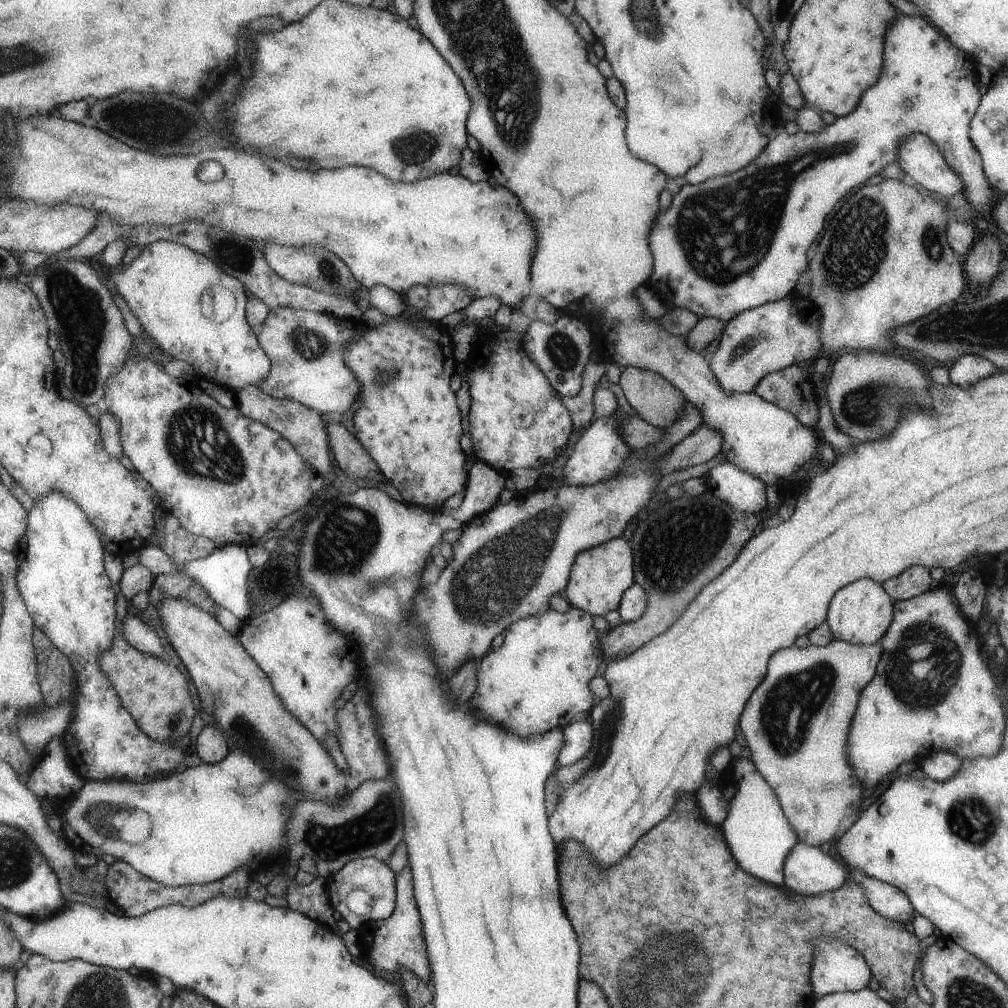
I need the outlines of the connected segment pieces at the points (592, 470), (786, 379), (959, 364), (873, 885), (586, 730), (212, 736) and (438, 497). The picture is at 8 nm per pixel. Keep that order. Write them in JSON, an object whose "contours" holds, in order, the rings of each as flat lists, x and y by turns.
{"contours":[[[618,412,610,416,597,417,575,436,572,437,572,444,569,447,569,456,563,470,561,470,561,482,567,486,592,485,603,482,617,474,621,464,625,464,625,458,629,456,631,448,617,432]],[[793,364,765,374,751,392,793,414,805,428,815,428,819,406,814,385,804,365]],[[962,354,948,364,949,380,951,384,959,388,969,388,977,380,983,380,998,371,993,368,991,361,984,357,970,354]],[[862,877,858,881,868,904,887,920,906,923,913,912,912,902,901,889,874,878]],[[573,721,563,727,564,744,560,748,557,762,561,767,569,766,581,760,592,746,593,727,591,721]],[[208,720,208,723,202,729,198,728,198,732,194,735,195,752,204,763,209,765,219,763,228,754,225,737,212,721]],[[403,316,383,317,383,324,381,326,375,326,375,328,366,328,362,325,354,324,354,331,358,334,359,338,351,338,347,340,343,346,341,346,341,358,345,360,345,366,353,372,353,376,357,378,359,384,359,392,357,392,357,398,359,398,359,408,355,410,353,414,353,426,355,430,355,438,361,443,361,446,366,450,366,453,375,460,375,464,381,468,381,472,385,474,385,478,389,480,391,484,391,474,393,474,393,488,401,494,403,502,415,506,421,506,428,510,438,510,442,507,443,501,447,500,449,496,461,492,467,484,467,472,465,472,465,455,461,452,461,446,459,446,459,436,463,434,461,432,461,422,459,422,459,410,456,404,456,398,452,388,449,388,449,380,452,379,452,374,455,369,455,361,452,358,452,337,449,334,445,334,443,330,439,330,436,324,429,324,425,328,419,328,415,326,415,322,405,322]]]}

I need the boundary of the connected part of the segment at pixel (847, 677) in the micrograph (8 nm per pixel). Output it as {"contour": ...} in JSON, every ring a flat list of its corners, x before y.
{"contour":[[833,639,825,646,785,648,785,652,777,652,777,656,769,660,769,676,765,676,765,684,757,686,741,712,738,723,751,763,775,793,784,815,788,817,789,826,797,833,797,843,812,847,829,843,840,821,860,812,863,787,861,782,851,778,851,770,843,758,843,748,849,720,856,711,860,692,876,675,879,656,879,641,864,646]]}

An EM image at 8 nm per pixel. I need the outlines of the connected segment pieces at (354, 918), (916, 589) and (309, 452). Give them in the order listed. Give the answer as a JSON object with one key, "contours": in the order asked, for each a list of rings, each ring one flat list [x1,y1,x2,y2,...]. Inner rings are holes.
{"contours":[[[373,857,358,858,346,862,339,870,327,878,328,896,331,898,332,908,339,912,342,920,345,920,351,929,359,929,362,925,370,925,374,921,387,918,394,909,395,900,395,874,384,861],[352,890,363,890,372,900,372,908,367,914,358,916,347,909,345,896]],[[909,566,899,575,887,579,883,583,885,592,892,597,893,602,907,600,911,596,931,588,929,568,925,566]],[[245,386,235,393,236,407,246,417,249,417,249,420,263,424,287,439,292,447,304,457,304,460,316,468,317,472,329,472,331,470,329,441,325,426,323,426,325,422,323,422,324,419,321,418,320,413,289,399,275,399,263,394,256,386]]]}

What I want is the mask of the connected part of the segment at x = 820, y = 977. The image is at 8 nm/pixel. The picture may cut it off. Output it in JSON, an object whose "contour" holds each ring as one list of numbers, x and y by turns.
{"contour":[[829,936,811,938,811,944,813,944,813,972,809,972,809,980,812,982,815,999,829,993,857,992,867,987,872,972,864,956,861,956,857,949,851,948,843,940,837,940,835,937,829,938]]}

